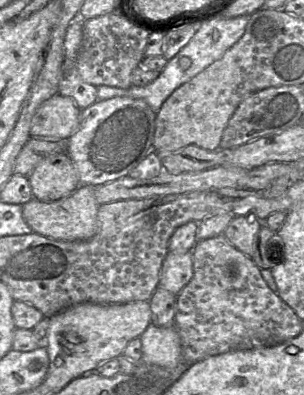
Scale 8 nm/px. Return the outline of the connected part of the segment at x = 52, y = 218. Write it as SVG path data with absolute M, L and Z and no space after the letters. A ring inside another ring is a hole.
M80 185L70 195L51 202L32 198L23 204L22 214L34 233L56 240L81 241L92 238L98 229L99 203L95 196L96 187Z

